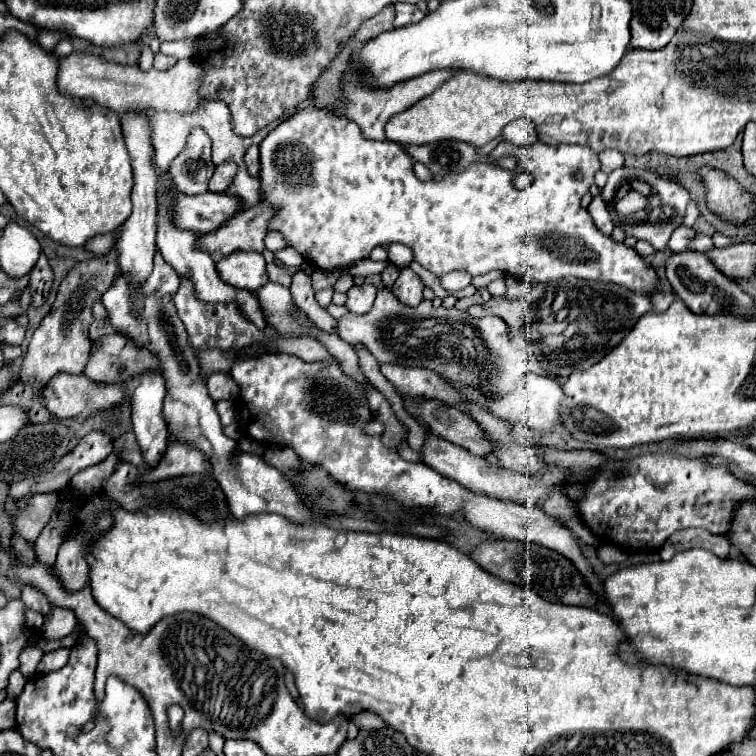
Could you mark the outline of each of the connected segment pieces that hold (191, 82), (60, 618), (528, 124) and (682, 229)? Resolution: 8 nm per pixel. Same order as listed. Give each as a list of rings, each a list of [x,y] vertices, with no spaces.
[[[74,51],[70,57],[60,59],[58,71],[58,87],[62,93],[94,101],[104,105],[116,113],[124,111],[188,111],[200,103],[198,97],[198,77],[200,77],[200,63],[196,59],[178,61],[170,71],[140,71],[138,67],[110,63],[104,57],[78,53]]]
[[[52,605],[50,613],[48,613],[46,619],[44,619],[42,633],[44,633],[46,639],[64,639],[66,635],[74,633],[76,625],[78,625],[78,619],[76,619],[76,615],[72,613],[72,609]]]
[[[516,119],[506,125],[502,139],[514,143],[516,147],[522,147],[522,145],[534,143],[538,137],[536,137],[536,127],[530,119]]]
[[[686,225],[676,227],[674,233],[672,233],[672,237],[670,237],[670,241],[668,241],[668,249],[674,251],[674,253],[684,251],[688,247],[688,243],[694,239],[694,235],[696,235],[696,231],[690,229],[690,227],[686,227]]]

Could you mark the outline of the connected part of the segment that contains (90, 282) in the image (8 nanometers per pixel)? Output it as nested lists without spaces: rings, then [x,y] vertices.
[[[112,249],[100,259],[88,259],[78,263],[62,281],[52,311],[42,319],[40,327],[34,331],[34,337],[28,345],[26,357],[20,367],[20,381],[28,383],[34,389],[34,395],[40,399],[40,391],[46,383],[58,373],[80,375],[88,361],[92,341],[88,329],[92,323],[92,303],[100,301],[100,295],[112,285],[118,275],[118,253]]]

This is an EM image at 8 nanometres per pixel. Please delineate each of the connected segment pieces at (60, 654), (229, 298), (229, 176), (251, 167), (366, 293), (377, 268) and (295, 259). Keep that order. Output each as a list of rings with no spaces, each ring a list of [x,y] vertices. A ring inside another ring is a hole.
[[[60,647],[56,651],[44,653],[42,661],[38,663],[38,673],[44,675],[44,673],[52,673],[52,671],[62,669],[68,663],[68,655],[70,655],[70,649],[68,647]]]
[[[162,175],[160,179],[160,189],[158,189],[158,251],[162,253],[162,257],[178,271],[180,277],[188,277],[194,283],[194,295],[196,299],[204,301],[204,303],[236,303],[240,313],[252,321],[258,329],[266,327],[264,321],[264,313],[258,305],[258,299],[254,293],[248,293],[244,289],[236,289],[232,285],[224,285],[224,281],[220,281],[220,277],[216,277],[216,263],[212,261],[212,257],[200,249],[196,249],[196,233],[194,231],[184,231],[184,229],[176,229],[176,225],[172,225],[170,221],[170,205],[172,205],[172,191],[170,191],[170,177]]]
[[[226,161],[226,163],[218,165],[216,171],[214,171],[214,175],[212,175],[212,179],[210,179],[210,191],[224,193],[232,185],[234,175],[236,175],[234,161]]]
[[[250,145],[244,153],[244,163],[248,167],[248,173],[252,177],[258,177],[258,171],[260,171],[260,159],[258,159],[258,145]]]
[[[354,285],[350,291],[348,291],[348,301],[346,301],[346,307],[348,311],[356,313],[356,315],[364,315],[370,311],[372,303],[374,303],[374,297],[376,297],[376,287],[374,285]]]
[[[364,259],[364,261],[358,261],[356,265],[350,265],[348,269],[344,269],[344,273],[350,273],[350,275],[372,275],[372,273],[380,273],[384,267],[388,267],[390,261],[372,261],[372,259]]]
[[[284,247],[284,249],[276,251],[274,255],[276,255],[276,259],[278,259],[284,267],[294,267],[294,269],[300,269],[300,265],[304,263],[304,257],[302,257],[296,249],[292,249],[292,247]]]

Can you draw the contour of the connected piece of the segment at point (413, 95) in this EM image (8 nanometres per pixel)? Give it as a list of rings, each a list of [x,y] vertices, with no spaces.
[[[350,69],[350,71],[344,71],[344,103],[340,105],[342,113],[356,121],[362,129],[362,135],[366,139],[384,139],[384,125],[388,123],[388,119],[408,107],[412,107],[416,101],[424,99],[426,95],[430,95],[432,91],[436,91],[448,77],[452,77],[454,71],[444,71],[444,69],[438,69],[438,71],[430,71],[430,73],[424,73],[420,77],[414,77],[410,81],[402,81],[398,85],[392,85],[388,89],[368,89],[368,85],[364,85],[364,75],[358,71],[358,69]]]

